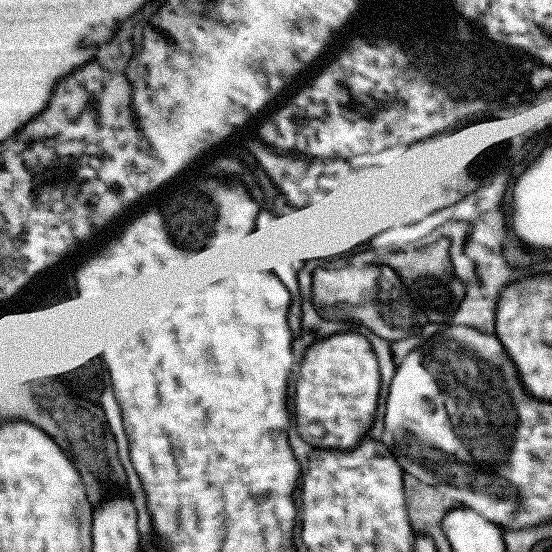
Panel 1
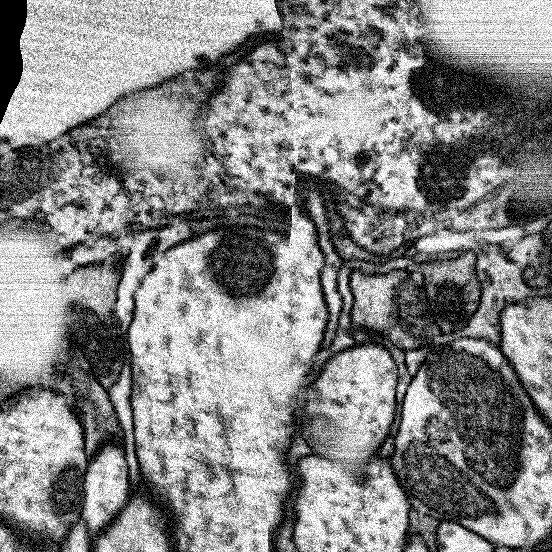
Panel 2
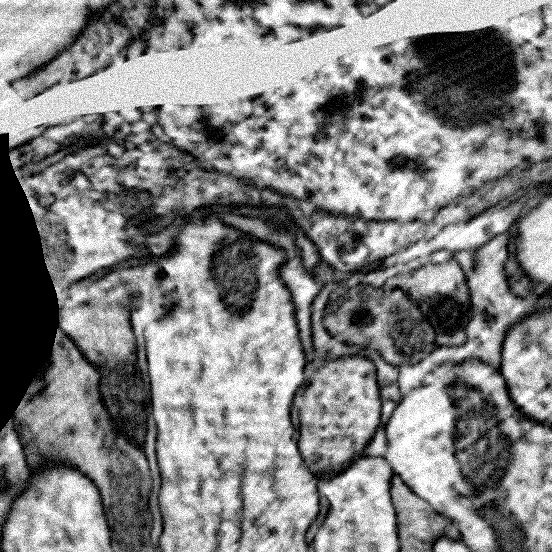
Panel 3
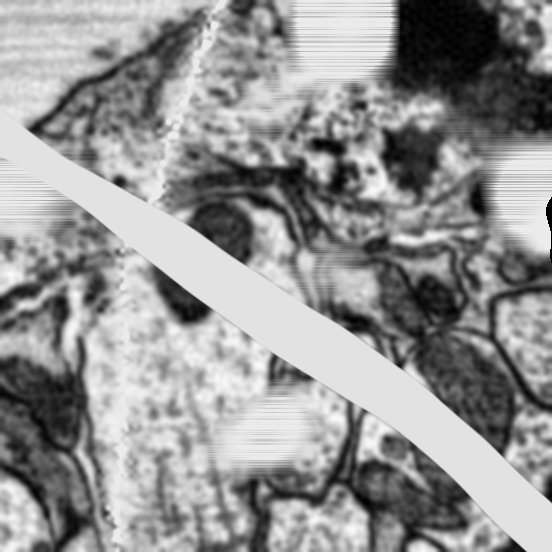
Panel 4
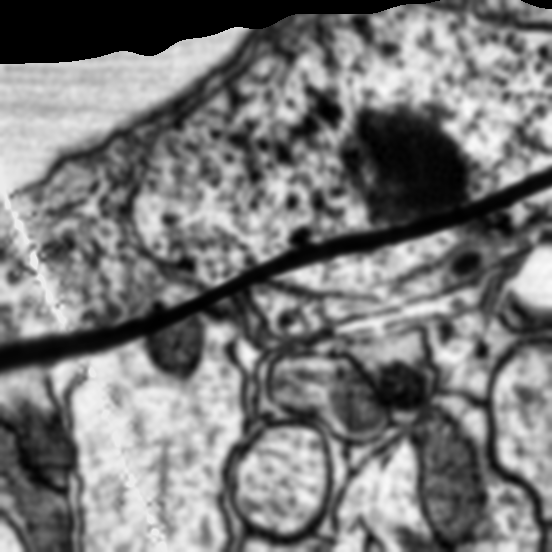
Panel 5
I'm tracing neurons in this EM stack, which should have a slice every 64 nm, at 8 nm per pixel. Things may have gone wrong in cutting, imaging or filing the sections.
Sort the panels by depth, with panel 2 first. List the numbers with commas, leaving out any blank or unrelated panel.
2, 4, 1, 5, 3

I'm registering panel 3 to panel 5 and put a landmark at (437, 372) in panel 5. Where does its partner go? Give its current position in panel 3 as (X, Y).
(471, 295)

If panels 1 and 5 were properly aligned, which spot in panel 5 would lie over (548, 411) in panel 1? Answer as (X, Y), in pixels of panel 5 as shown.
(516, 493)

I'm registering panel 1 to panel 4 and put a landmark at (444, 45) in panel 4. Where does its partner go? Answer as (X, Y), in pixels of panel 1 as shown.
(398, 6)

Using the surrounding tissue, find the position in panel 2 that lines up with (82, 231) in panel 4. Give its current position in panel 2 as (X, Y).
(149, 202)

